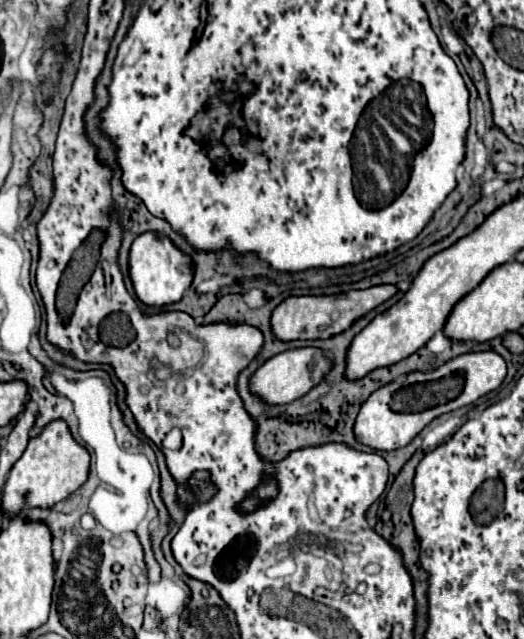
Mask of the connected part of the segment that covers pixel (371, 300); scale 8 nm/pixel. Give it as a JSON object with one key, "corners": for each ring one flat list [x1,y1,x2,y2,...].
{"corners":[[383,284,367,290,351,290,339,296,291,296,281,302,271,314,271,330,277,340,323,340,347,330,355,320,363,318,367,312,389,300,397,292,395,286]]}

